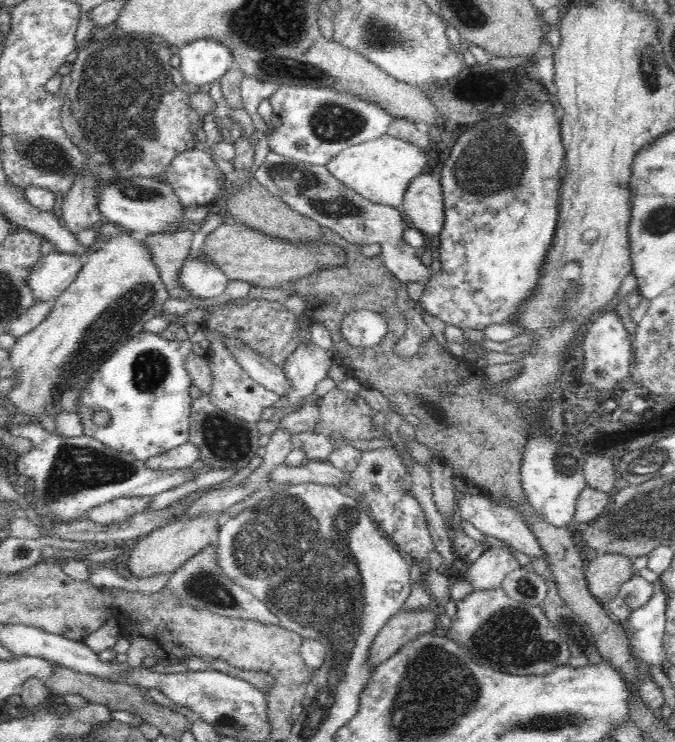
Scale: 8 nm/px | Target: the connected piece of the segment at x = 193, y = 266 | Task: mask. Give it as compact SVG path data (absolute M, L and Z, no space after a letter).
M201 256L184 261L177 282L194 299L206 300L220 296L227 288L229 278L215 265Z

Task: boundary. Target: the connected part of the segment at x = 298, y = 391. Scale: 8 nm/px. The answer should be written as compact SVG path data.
M312 340L307 345L298 344L296 349L282 366L286 378L291 382L291 389L283 394L290 406L296 406L314 392L316 384L327 377L337 355L336 352L318 348Z

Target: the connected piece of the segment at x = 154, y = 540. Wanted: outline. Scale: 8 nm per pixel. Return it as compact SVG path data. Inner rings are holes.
M210 512L210 514L201 513L195 517L186 517L185 520L174 520L156 530L153 530L147 536L142 537L134 545L127 559L128 570L132 577L146 579L164 575L165 573L174 573L191 556L201 551L210 543L215 544L218 539L218 522L224 518L224 512Z

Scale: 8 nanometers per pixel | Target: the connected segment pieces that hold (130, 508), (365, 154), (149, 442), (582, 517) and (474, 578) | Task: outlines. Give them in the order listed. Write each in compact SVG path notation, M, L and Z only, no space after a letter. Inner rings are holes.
M122 496L114 498L110 502L106 502L106 504L98 504L96 508L90 508L84 518L101 525L122 522L129 516L145 512L151 498L152 496Z
M386 133L380 138L345 148L325 164L325 167L336 180L374 204L398 208L403 204L410 181L415 176L420 176L427 164L428 156L423 148Z
M143 331L118 349L103 362L98 373L92 377L86 390L78 398L76 412L84 426L84 435L102 442L108 448L130 453L141 461L187 444L192 406L190 386L193 382L186 371L185 363L193 352L198 350L197 347L187 337L165 340L160 335ZM98 410L104 410L109 414L108 426L99 427L95 424L94 414Z
M590 486L579 492L573 522L576 526L592 522L599 514L613 502L613 492L602 492Z
M492 546L466 567L463 576L472 585L472 591L492 591L500 589L504 578L520 566L508 547Z

